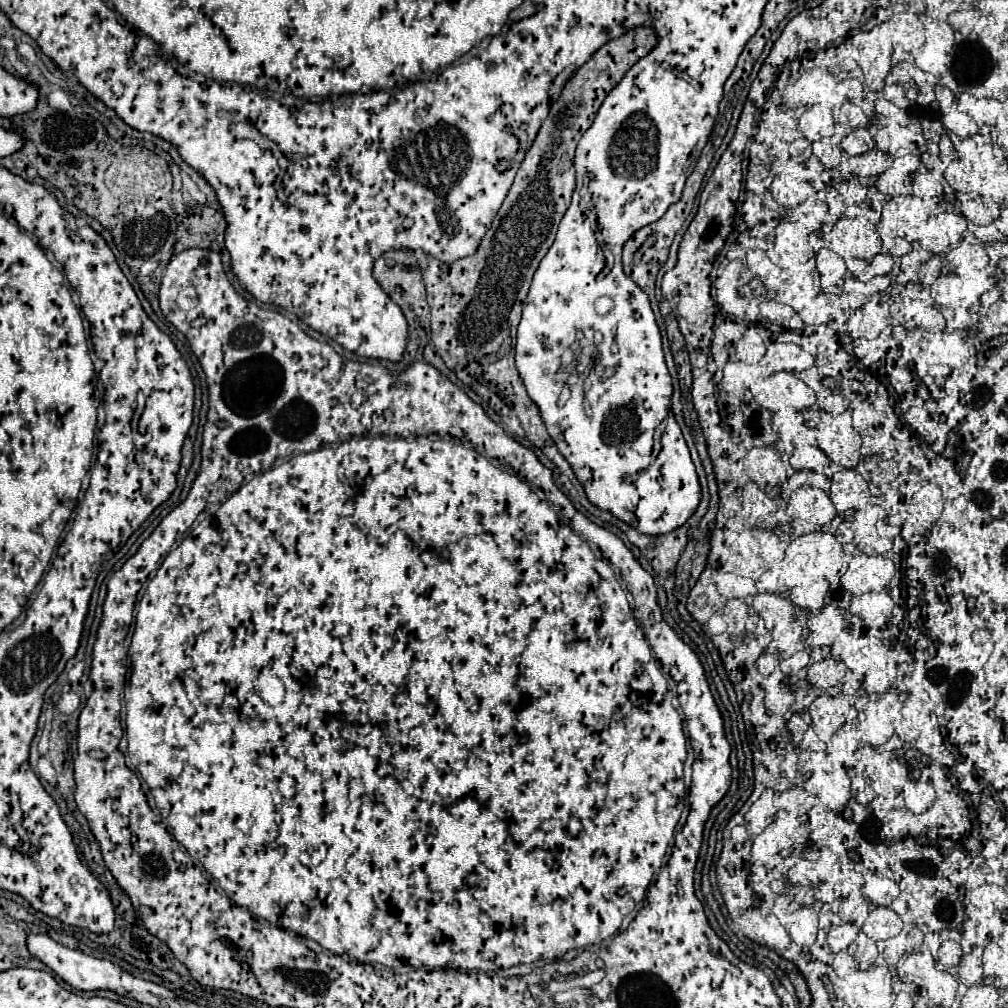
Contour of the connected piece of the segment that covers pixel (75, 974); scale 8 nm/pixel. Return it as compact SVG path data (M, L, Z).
M29 934L27 938L27 946L29 952L39 958L43 964L47 964L59 978L63 978L69 986L73 986L75 990L113 990L119 996L127 996L127 998L135 998L139 1002L145 1002L149 1006L159 1006L159 1000L155 1002L155 996L159 996L159 988L157 984L149 982L149 980L141 980L133 974L129 974L127 970L123 970L117 964L107 964L111 960L103 960L103 958L95 958L95 956L87 956L81 950L71 950L67 946L57 944L55 940L51 940L45 934Z

